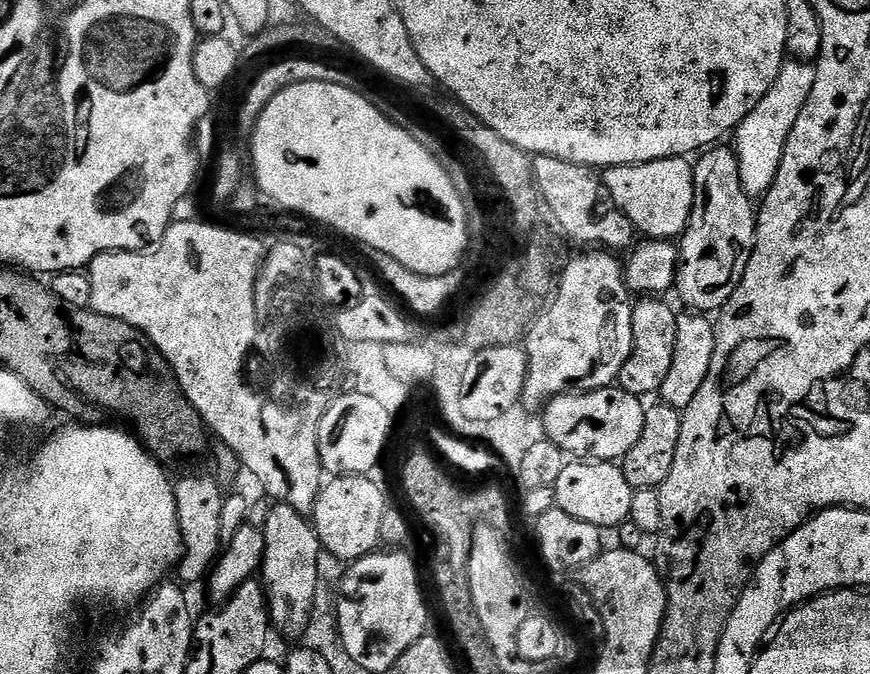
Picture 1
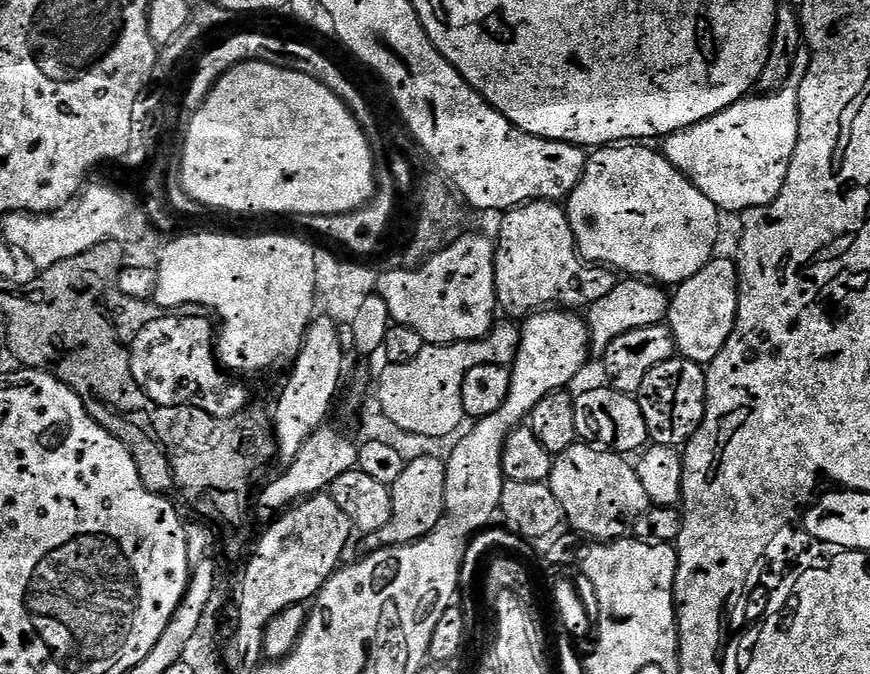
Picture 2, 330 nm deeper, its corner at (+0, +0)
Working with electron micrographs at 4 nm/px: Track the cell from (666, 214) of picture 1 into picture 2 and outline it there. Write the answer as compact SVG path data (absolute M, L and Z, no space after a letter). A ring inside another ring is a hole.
M625 142L619 146L605 146L595 149L587 157L584 173L578 182L578 186L566 201L566 211L568 213L568 221L570 222L570 230L576 239L576 250L585 261L591 262L596 266L607 266L628 278L643 278L661 286L675 286L686 282L686 278L694 278L694 274L698 274L698 270L702 270L702 266L709 264L717 255L716 243L720 240L720 219L722 219L722 213L719 208L714 206L714 202L710 202L710 198L706 198L706 194L702 194L702 190L695 188L692 185L692 181L687 176L681 174L664 157L663 151L656 149L655 152L652 148L655 147L645 146L640 142Z

